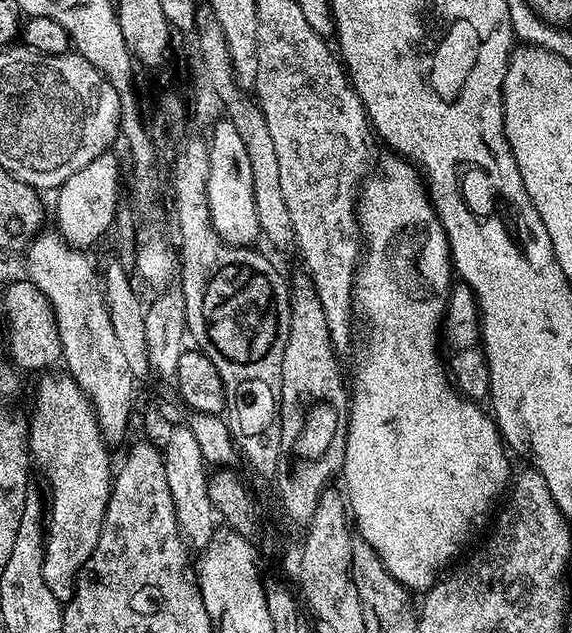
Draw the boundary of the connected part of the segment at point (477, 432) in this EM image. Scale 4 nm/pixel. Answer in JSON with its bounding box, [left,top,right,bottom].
[341,155,513,591]

